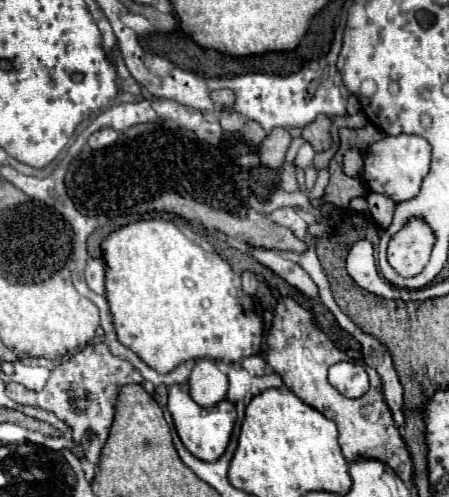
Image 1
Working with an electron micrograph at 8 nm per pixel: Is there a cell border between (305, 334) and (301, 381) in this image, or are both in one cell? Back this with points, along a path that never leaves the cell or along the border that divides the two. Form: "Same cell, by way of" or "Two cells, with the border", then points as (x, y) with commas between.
Same cell, by way of (296, 350)

